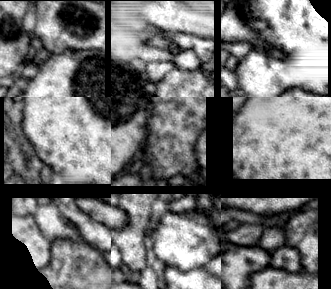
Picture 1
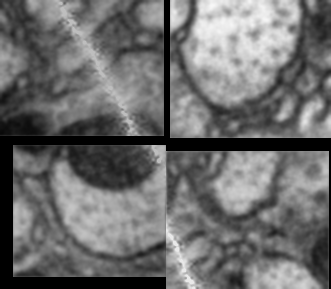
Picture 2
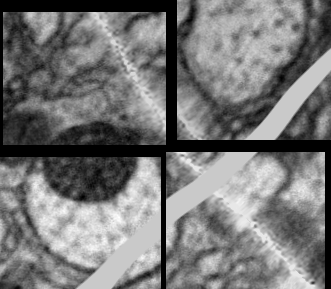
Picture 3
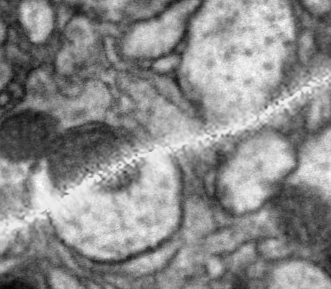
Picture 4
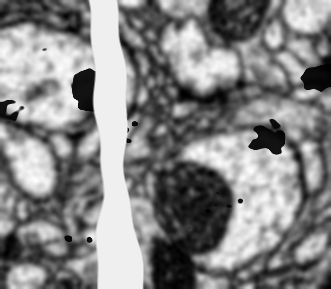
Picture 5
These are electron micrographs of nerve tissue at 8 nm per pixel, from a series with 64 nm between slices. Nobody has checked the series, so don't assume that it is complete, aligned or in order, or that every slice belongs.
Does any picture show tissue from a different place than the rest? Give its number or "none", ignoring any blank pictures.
none

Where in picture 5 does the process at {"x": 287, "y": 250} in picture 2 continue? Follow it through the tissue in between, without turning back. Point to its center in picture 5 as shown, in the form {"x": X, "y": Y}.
{"x": 274, "y": 39}

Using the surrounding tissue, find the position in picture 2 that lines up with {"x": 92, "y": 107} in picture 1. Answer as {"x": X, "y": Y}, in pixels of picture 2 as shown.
{"x": 114, "y": 185}

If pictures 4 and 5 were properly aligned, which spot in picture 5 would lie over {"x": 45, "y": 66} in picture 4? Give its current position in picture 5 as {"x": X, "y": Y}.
{"x": 68, "y": 267}

